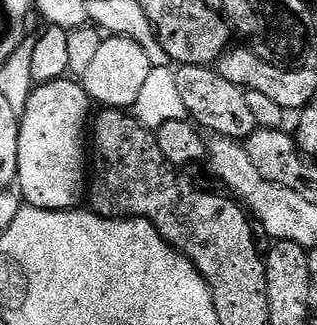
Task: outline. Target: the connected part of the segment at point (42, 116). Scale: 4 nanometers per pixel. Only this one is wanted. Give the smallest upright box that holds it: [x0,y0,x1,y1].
[17,77,93,211]

